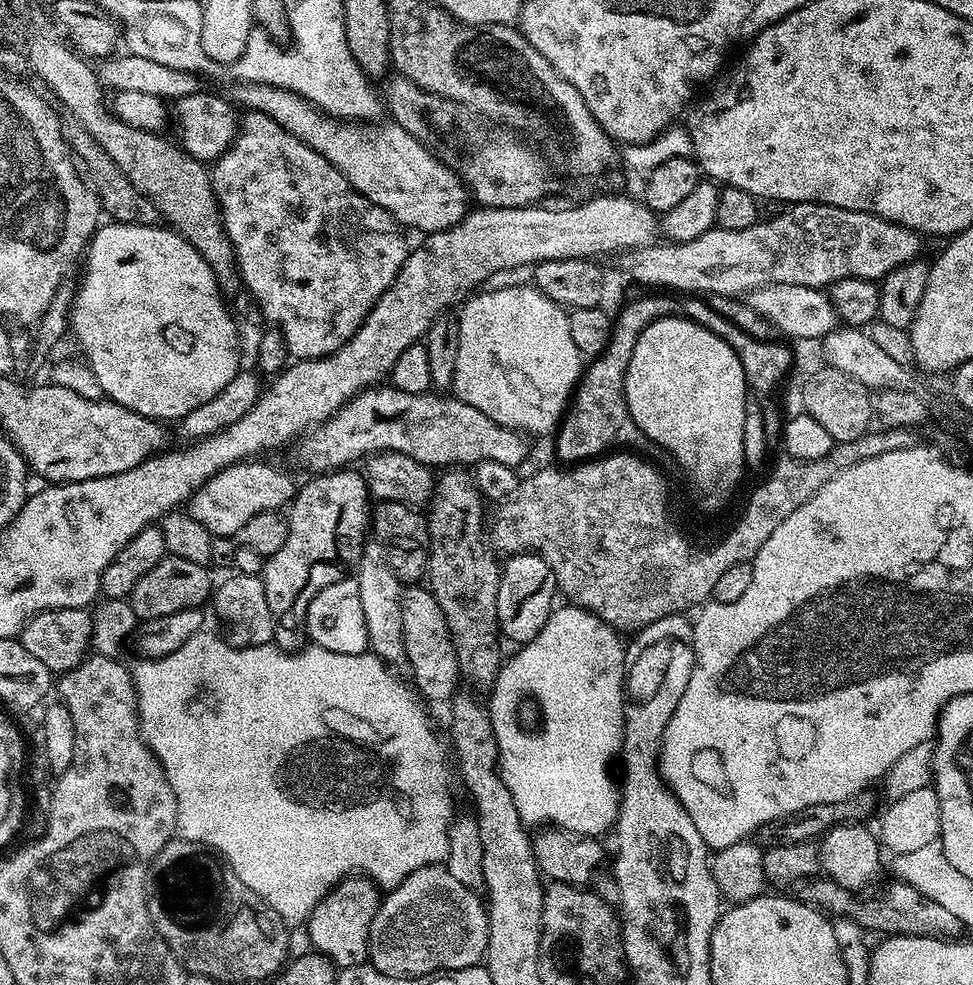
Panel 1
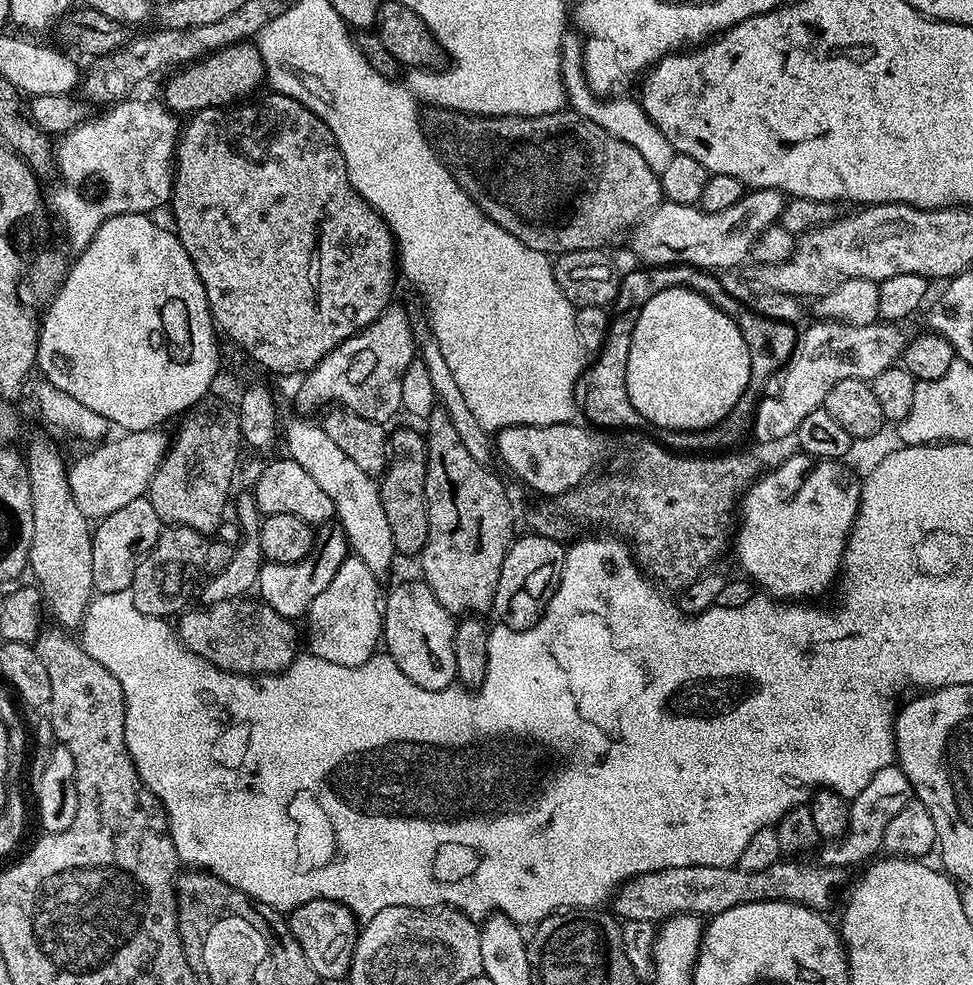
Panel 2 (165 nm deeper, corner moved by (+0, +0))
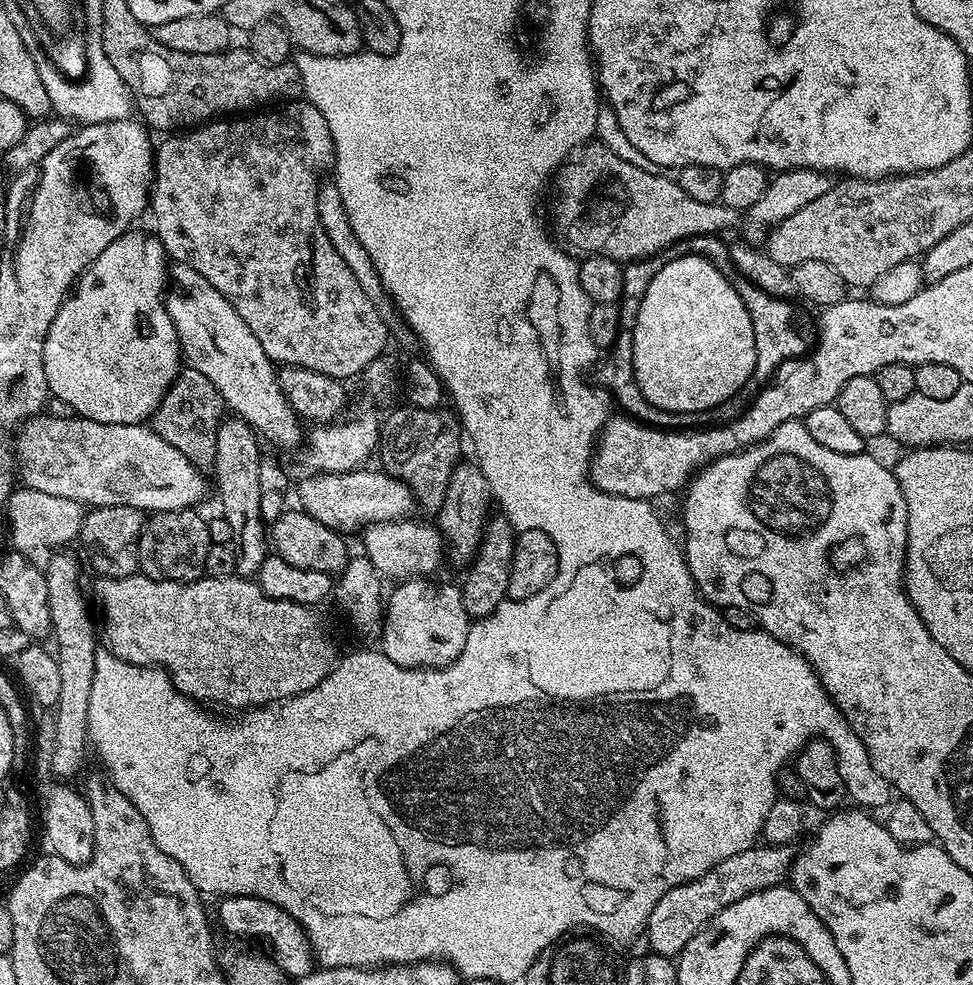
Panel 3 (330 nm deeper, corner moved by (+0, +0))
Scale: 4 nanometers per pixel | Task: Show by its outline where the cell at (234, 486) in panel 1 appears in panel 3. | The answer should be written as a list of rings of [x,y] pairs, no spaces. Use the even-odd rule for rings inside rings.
[[[361,466],[351,472],[322,472],[303,478],[299,507],[310,514],[310,518],[322,522],[322,526],[330,526],[341,534],[349,534],[356,527],[359,529],[369,524],[402,520],[414,512],[414,501],[408,487],[383,470],[371,472],[368,466]]]

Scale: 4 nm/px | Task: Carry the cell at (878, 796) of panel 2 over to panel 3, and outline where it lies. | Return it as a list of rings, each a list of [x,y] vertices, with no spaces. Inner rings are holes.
[[[753,846],[742,850],[742,854],[734,854],[730,858],[723,859],[722,862],[718,862],[718,866],[714,866],[706,874],[685,884],[674,886],[674,890],[666,890],[666,894],[662,894],[662,898],[658,898],[658,906],[654,906],[654,910],[650,910],[650,918],[646,925],[646,937],[648,936],[650,946],[648,948],[658,955],[671,958],[679,957],[686,942],[690,942],[690,938],[694,938],[694,934],[698,934],[698,930],[702,930],[709,920],[712,920],[722,910],[726,910],[726,906],[734,906],[734,902],[738,902],[738,898],[746,898],[755,892],[781,887],[789,879],[793,863],[794,852],[791,847]]]

